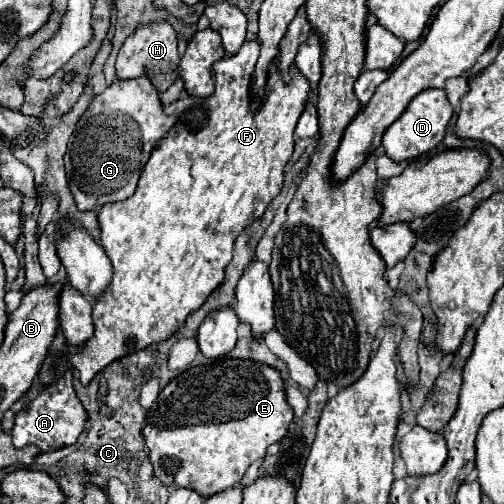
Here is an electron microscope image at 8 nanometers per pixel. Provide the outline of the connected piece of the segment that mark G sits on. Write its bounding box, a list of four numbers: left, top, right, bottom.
[64,74,176,210]

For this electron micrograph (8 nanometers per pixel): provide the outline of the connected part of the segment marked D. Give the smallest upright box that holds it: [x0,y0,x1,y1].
[382,88,454,162]

